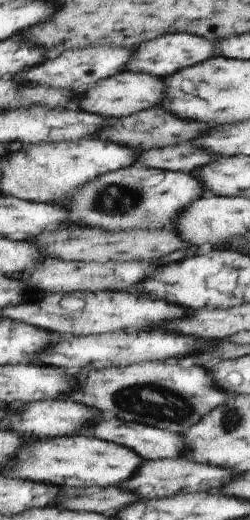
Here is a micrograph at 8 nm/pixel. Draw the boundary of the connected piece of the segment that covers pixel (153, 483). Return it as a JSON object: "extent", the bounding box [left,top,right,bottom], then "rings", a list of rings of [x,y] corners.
{"extent":[122,458,234,498],"rings":[[[186,458],[148,460],[148,462],[144,460],[142,470],[138,470],[134,478],[124,482],[122,488],[134,492],[140,498],[160,498],[160,496],[172,496],[172,494],[184,494],[184,492],[208,492],[232,480],[234,472],[232,469],[218,468],[212,464],[200,464],[200,462],[192,462]]]}

